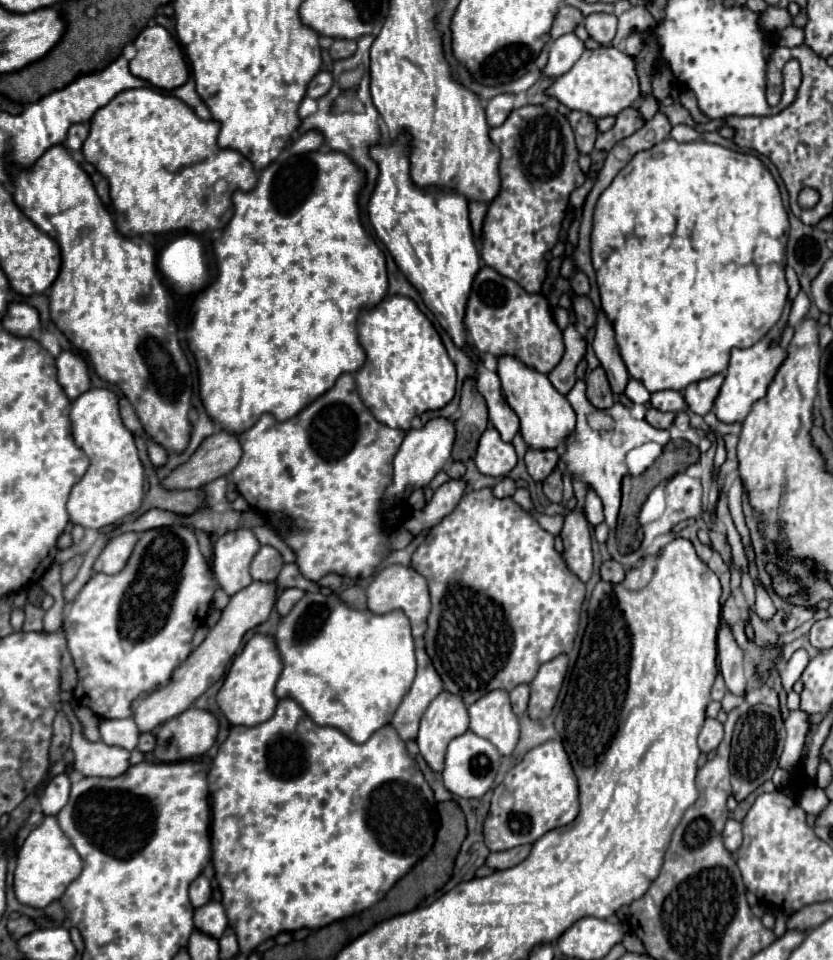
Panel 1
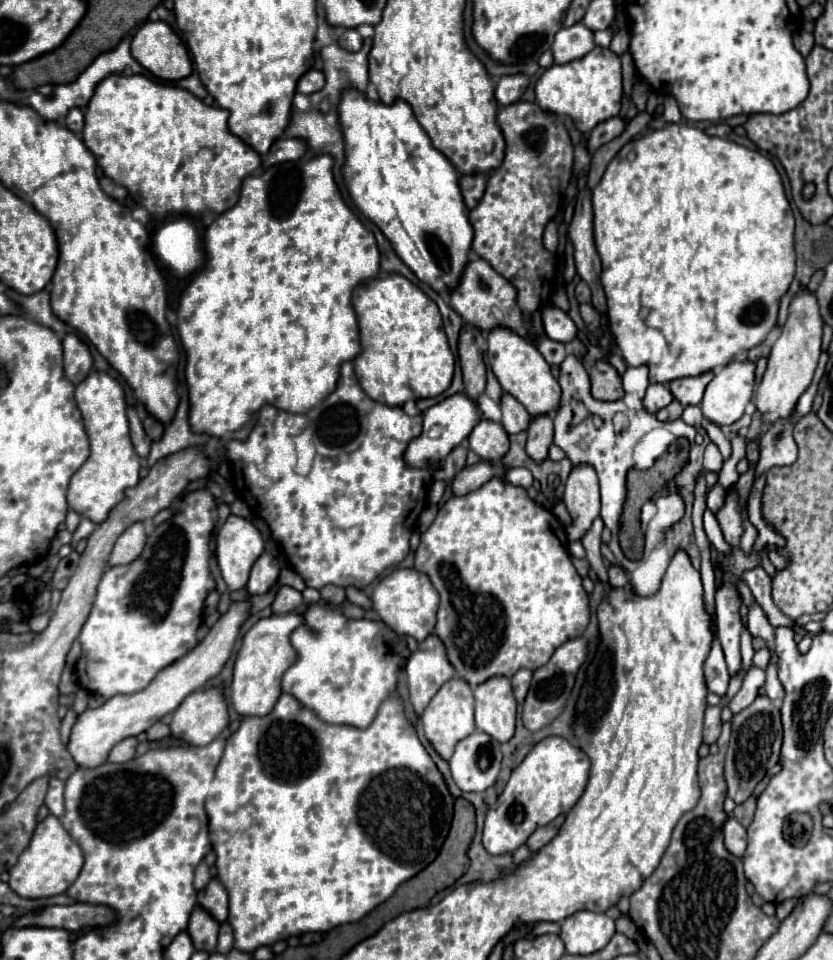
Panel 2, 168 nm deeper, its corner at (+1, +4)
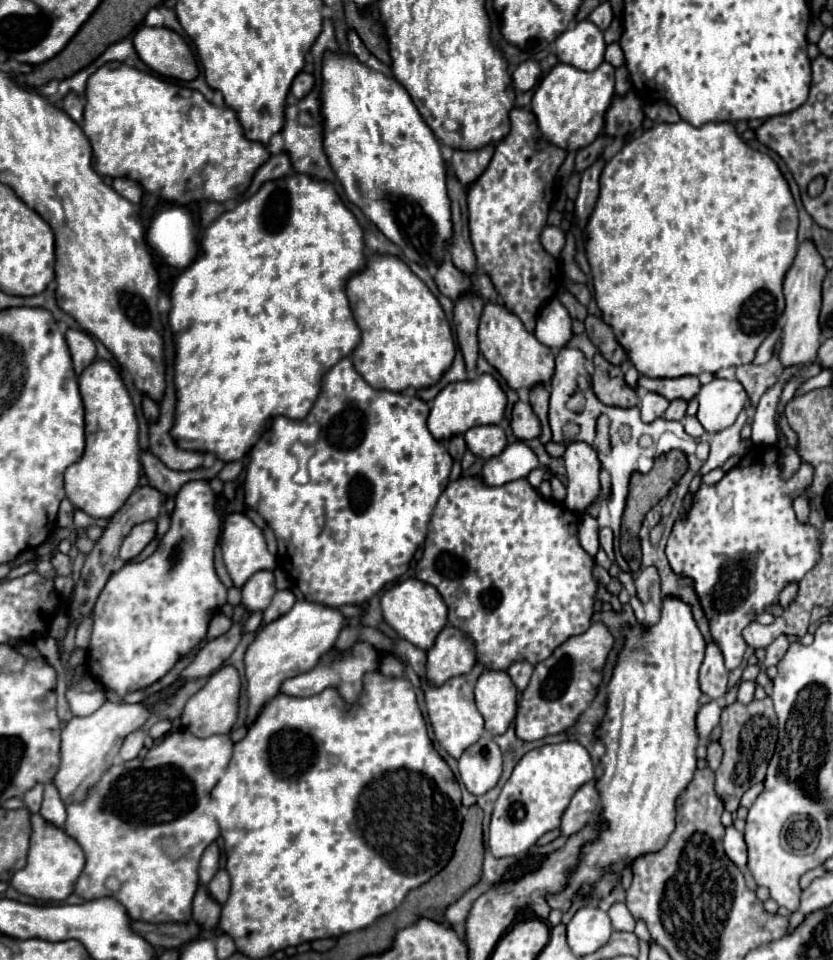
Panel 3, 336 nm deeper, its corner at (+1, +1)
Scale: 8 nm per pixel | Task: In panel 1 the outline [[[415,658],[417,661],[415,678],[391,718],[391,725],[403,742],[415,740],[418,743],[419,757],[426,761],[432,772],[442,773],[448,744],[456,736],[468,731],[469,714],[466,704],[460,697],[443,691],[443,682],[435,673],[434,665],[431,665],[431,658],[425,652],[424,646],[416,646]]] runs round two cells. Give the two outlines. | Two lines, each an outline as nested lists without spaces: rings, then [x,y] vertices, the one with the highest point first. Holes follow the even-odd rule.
[[[416,646],[415,658],[417,661],[415,678],[391,718],[391,725],[405,743],[416,739],[424,711],[443,691],[443,682],[435,673],[434,665],[431,665],[431,658],[425,652],[424,646]]]
[[[445,691],[440,692],[430,705],[424,711],[422,719],[419,723],[419,732],[415,739],[420,749],[419,757],[426,761],[426,764],[432,772],[442,773],[446,750],[450,740],[464,734],[469,729],[469,714],[466,704],[455,697],[455,694],[450,694]]]

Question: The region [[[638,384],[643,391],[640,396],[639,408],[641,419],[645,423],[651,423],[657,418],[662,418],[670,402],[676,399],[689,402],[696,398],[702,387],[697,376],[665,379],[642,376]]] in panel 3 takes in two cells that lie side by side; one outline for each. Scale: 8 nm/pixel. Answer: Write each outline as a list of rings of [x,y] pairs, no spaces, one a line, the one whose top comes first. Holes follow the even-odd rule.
[[[642,376],[638,381],[641,391],[659,393],[665,396],[669,402],[676,399],[691,401],[701,390],[701,383],[697,376],[683,376],[676,378],[652,379]]]
[[[643,391],[639,404],[641,419],[645,423],[651,423],[657,418],[662,418],[669,404],[670,402],[665,396],[659,395],[659,393]]]

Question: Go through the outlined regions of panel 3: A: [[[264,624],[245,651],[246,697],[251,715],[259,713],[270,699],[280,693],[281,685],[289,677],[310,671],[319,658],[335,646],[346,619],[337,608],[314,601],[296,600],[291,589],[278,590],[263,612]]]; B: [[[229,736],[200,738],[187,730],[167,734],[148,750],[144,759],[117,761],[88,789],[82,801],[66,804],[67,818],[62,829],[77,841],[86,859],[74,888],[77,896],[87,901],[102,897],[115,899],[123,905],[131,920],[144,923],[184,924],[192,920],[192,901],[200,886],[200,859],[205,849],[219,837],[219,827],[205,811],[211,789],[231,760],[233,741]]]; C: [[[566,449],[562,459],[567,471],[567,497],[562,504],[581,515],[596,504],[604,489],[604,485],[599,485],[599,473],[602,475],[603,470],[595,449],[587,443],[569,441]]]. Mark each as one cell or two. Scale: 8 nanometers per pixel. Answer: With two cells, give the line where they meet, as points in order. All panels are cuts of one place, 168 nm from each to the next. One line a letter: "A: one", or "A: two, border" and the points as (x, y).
A: two, border (296, 600), (290, 609), (264, 624)
B: one
C: one

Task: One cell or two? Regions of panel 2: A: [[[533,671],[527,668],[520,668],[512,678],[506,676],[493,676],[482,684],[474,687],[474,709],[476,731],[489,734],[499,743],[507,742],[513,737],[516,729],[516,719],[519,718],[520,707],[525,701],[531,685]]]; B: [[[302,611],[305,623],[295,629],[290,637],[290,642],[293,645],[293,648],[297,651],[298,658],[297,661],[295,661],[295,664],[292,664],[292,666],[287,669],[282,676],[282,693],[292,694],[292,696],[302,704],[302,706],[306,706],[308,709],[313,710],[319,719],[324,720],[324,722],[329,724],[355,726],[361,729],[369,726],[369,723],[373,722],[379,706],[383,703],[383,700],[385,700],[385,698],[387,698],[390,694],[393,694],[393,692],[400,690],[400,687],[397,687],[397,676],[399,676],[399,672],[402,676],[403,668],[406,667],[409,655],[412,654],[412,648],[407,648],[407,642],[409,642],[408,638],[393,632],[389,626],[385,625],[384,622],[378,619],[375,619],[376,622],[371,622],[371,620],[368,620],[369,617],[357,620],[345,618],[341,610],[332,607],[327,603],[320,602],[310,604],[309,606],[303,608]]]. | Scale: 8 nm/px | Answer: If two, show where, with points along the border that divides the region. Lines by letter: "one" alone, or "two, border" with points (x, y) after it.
A: two, border (510, 678), (514, 698), (520, 706)
B: one

